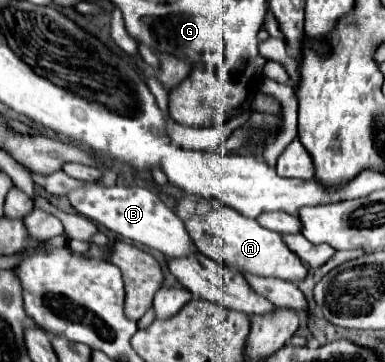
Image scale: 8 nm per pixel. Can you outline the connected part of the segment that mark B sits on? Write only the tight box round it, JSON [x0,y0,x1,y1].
[68,185,196,259]

